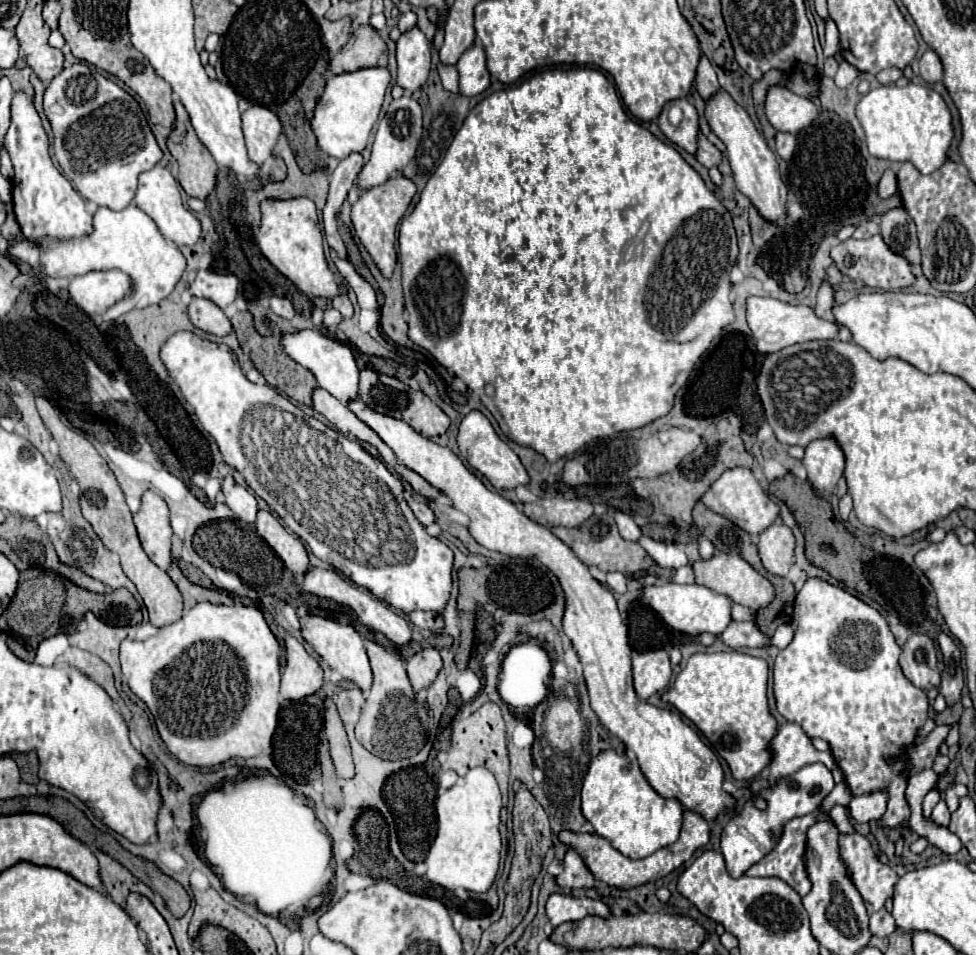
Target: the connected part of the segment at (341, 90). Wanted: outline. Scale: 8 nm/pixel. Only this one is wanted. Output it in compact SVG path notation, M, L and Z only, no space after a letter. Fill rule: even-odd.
M362 68L358 72L330 76L312 118L318 148L338 160L344 160L354 152L362 152L368 144L370 130L378 120L388 84L390 72L386 68Z

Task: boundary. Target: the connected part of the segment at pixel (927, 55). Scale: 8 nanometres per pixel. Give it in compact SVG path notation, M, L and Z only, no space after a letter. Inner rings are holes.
M930 48L920 58L920 76L928 84L934 84L934 82L942 80L942 62L940 62L938 54L934 50L930 50Z

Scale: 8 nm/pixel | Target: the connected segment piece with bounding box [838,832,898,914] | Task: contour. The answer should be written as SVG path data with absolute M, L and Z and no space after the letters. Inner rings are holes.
M840 832L838 834L838 848L840 848L840 856L846 864L846 872L850 872L850 880L854 880L854 886L858 888L860 896L864 898L868 914L880 910L884 906L886 898L892 896L892 886L896 884L898 874L888 864L884 864L876 858L876 850L872 848L870 840L860 832L852 832L852 834Z

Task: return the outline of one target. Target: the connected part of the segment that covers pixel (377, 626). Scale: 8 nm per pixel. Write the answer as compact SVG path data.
M312 568L306 576L300 578L302 582L302 588L310 594L316 594L320 598L330 598L338 604L344 604L344 606L350 606L358 616L360 620L374 632L382 632L390 642L394 642L396 646L408 646L412 642L412 630L410 630L410 624L400 616L396 614L392 608L384 606L382 600L376 598L371 592L352 584L348 584L344 578L340 578L340 574L336 574L334 570L322 570L322 568Z

